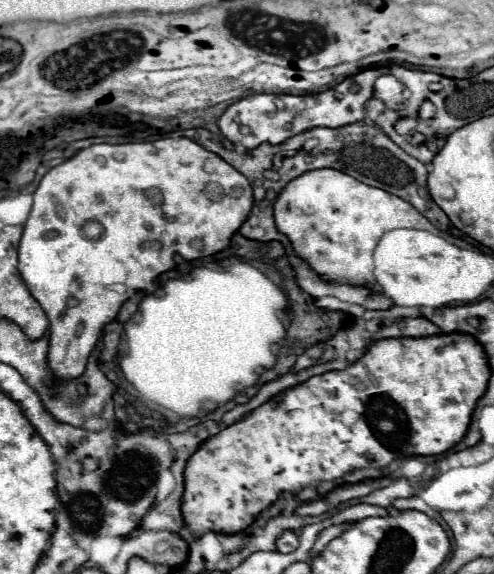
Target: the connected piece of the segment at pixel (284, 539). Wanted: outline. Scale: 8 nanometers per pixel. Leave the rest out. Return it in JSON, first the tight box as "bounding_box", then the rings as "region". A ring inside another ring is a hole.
{"bounding_box":[276,530,298,554],"region":[[[286,530],[286,532],[282,532],[278,538],[276,538],[276,550],[278,552],[284,552],[284,554],[288,554],[288,552],[294,552],[296,548],[298,548],[298,536],[296,536],[296,532],[292,532],[292,530]]]}

